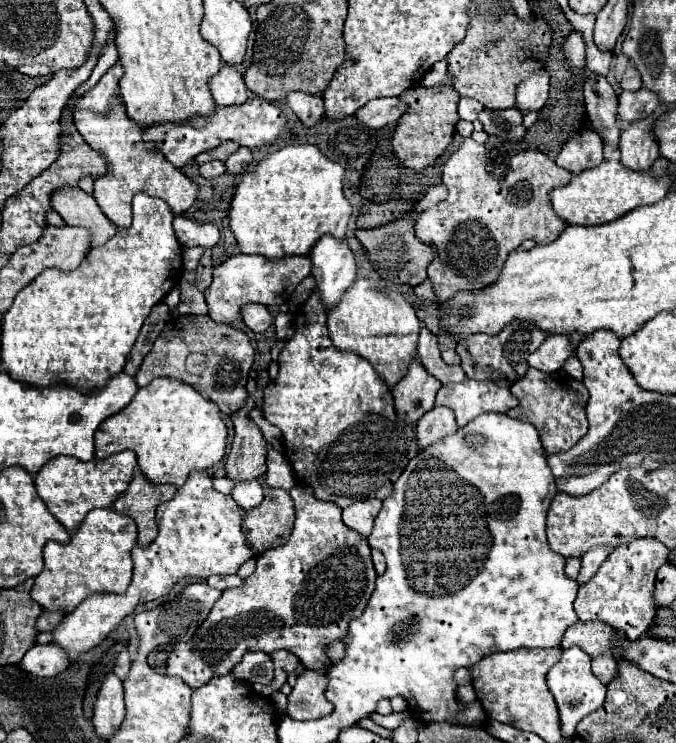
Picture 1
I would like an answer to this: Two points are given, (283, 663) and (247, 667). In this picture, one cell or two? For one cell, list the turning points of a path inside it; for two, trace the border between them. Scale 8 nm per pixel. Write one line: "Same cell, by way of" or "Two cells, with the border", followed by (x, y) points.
Two cells, with the border (253, 685), (272, 685), (272, 682), (274, 681), (274, 667), (270, 655)

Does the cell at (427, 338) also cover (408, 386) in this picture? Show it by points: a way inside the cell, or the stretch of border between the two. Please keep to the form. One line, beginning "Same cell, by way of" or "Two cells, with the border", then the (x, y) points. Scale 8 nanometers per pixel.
Two cells, with the border (417, 355), (420, 357), (420, 360), (422, 361), (424, 368), (426, 368), (426, 370), (430, 374), (433, 374), (434, 378), (437, 378), (443, 385)

